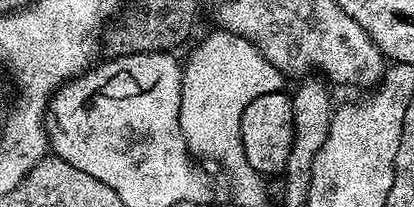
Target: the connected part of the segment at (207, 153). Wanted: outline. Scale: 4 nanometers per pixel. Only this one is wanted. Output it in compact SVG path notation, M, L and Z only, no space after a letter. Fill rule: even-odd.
M215 29L192 51L182 67L182 93L180 94L180 128L184 144L197 160L213 159L240 187L256 187L262 182L259 171L246 161L242 149L240 122L242 113L254 97L281 90L286 83L266 57L246 37L223 29Z

